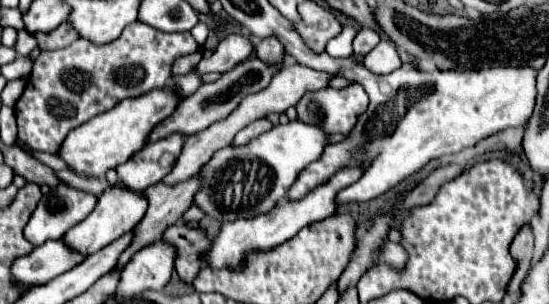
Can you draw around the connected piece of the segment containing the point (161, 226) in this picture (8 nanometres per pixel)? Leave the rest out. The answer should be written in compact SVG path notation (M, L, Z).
M194 177L194 179L188 179L188 183L182 183L180 187L168 187L168 185L160 185L160 183L148 187L148 189L144 191L144 197L146 197L146 201L148 201L148 211L146 211L146 215L142 217L142 221L132 229L132 231L134 231L132 243L130 243L130 245L124 249L124 253L118 257L118 263L114 265L112 271L120 271L120 269L132 259L132 255L134 255L136 251L140 251L142 247L148 247L148 245L156 243L156 241L162 237L162 233L164 233L170 225L178 223L180 217L182 217L182 213L192 205L192 191L196 191L196 177Z

